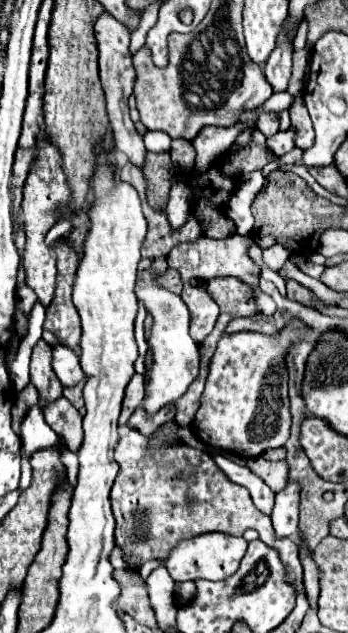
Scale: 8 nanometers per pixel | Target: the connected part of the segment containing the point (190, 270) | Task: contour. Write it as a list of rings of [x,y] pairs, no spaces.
[[[230,235],[226,239],[210,239],[210,237],[202,237],[194,243],[180,243],[176,245],[170,253],[168,253],[168,265],[178,269],[178,273],[182,275],[182,283],[184,283],[184,291],[182,291],[182,301],[186,303],[186,307],[190,309],[192,315],[192,325],[190,325],[190,335],[196,343],[204,341],[204,337],[214,329],[214,323],[218,319],[218,305],[216,301],[208,295],[206,291],[206,281],[212,277],[230,277],[236,275],[238,279],[242,279],[244,283],[248,283],[254,291],[256,291],[256,301],[258,307],[264,315],[272,315],[276,311],[276,303],[272,301],[270,295],[262,293],[258,287],[258,279],[260,279],[260,267],[256,265],[256,261],[248,255],[248,249],[256,245],[256,241],[252,237],[242,237],[242,235]]]

